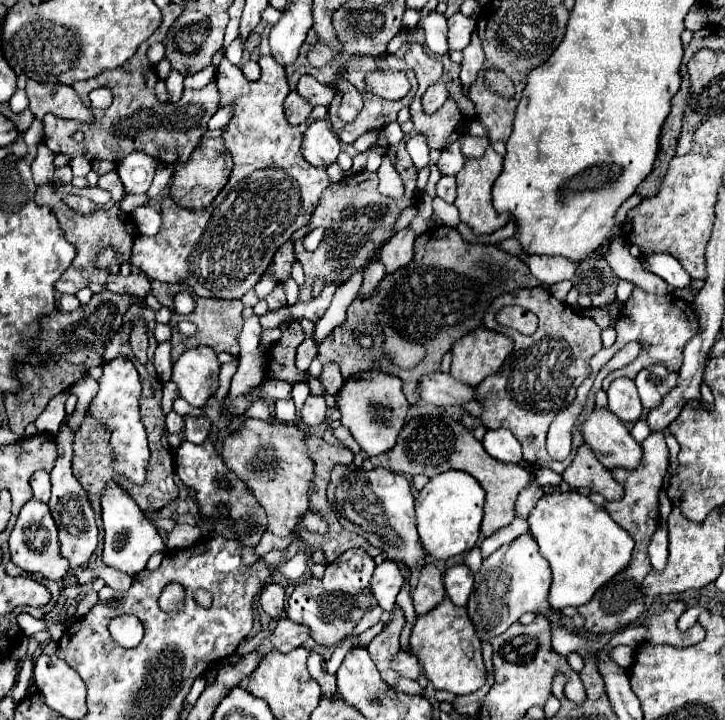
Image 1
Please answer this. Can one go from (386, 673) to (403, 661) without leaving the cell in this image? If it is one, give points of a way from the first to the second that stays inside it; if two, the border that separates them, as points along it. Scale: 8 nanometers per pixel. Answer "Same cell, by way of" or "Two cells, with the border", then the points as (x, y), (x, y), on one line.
Two cells, with the border (401, 650), (392, 658), (392, 670), (394, 670), (394, 672), (397, 672), (402, 678), (407, 678), (416, 681)

